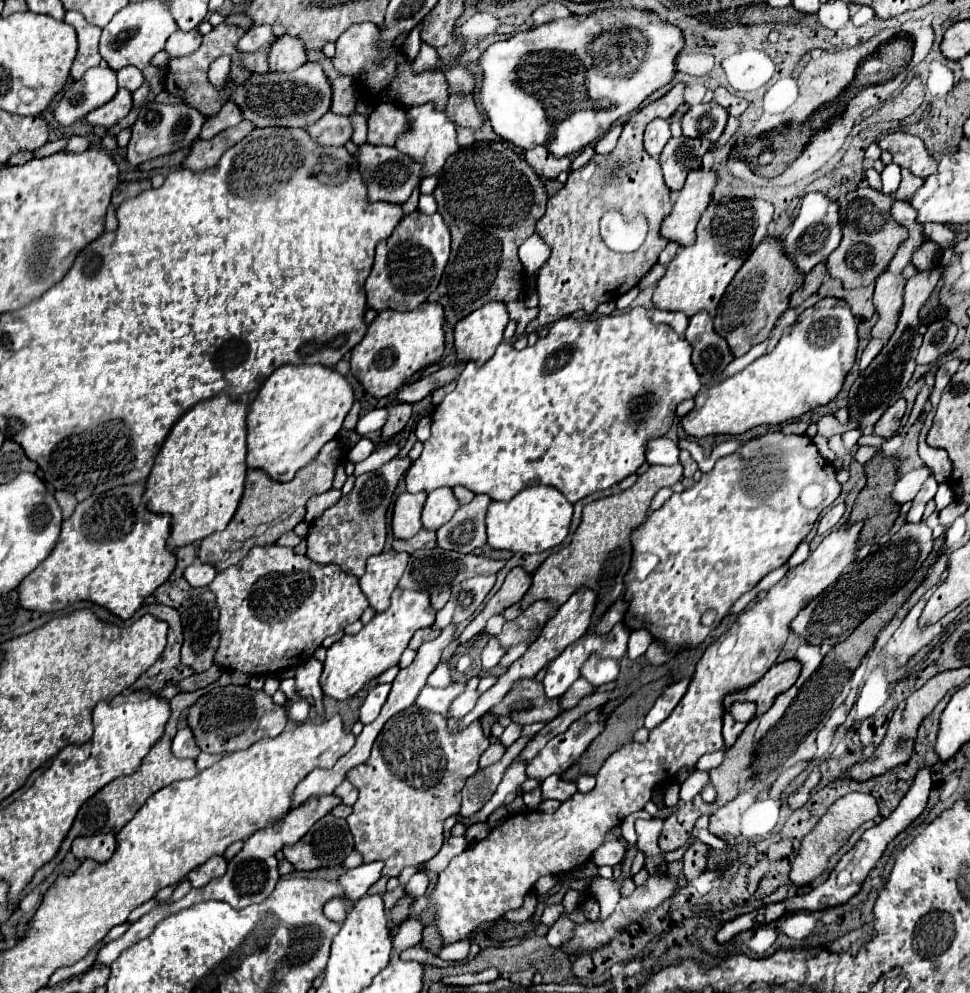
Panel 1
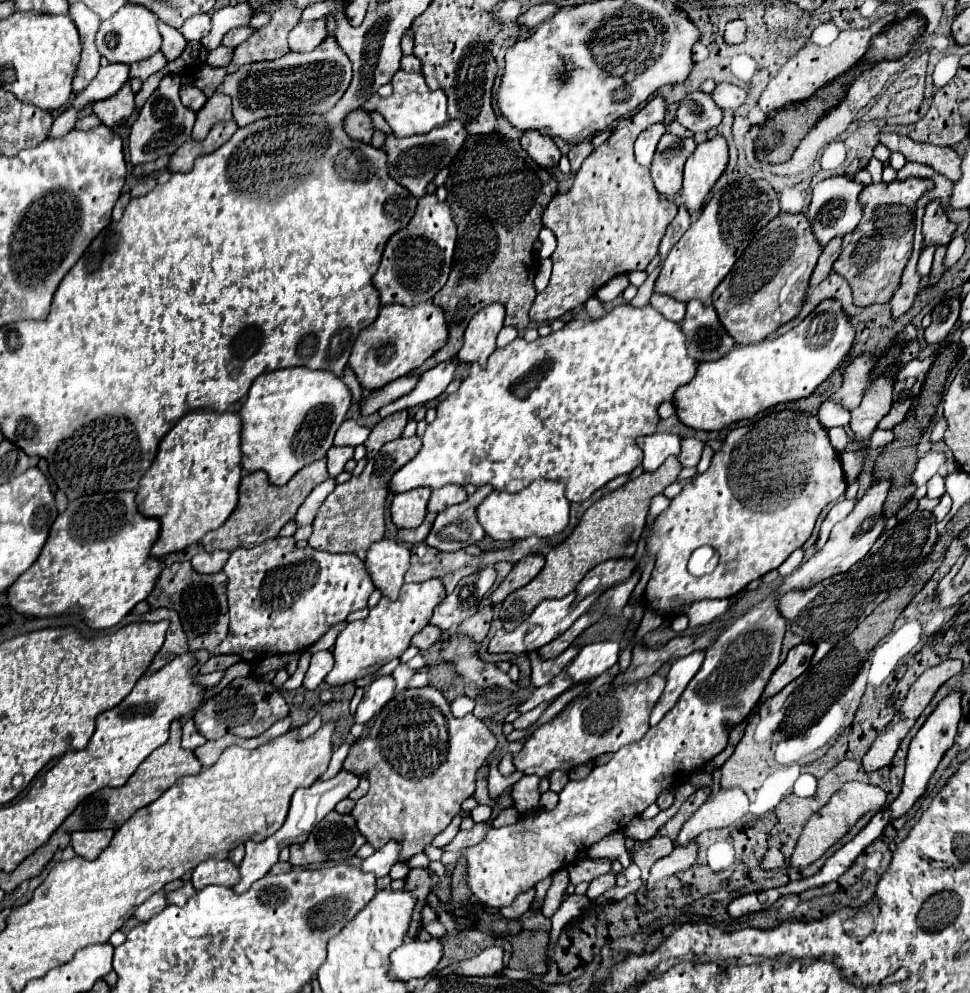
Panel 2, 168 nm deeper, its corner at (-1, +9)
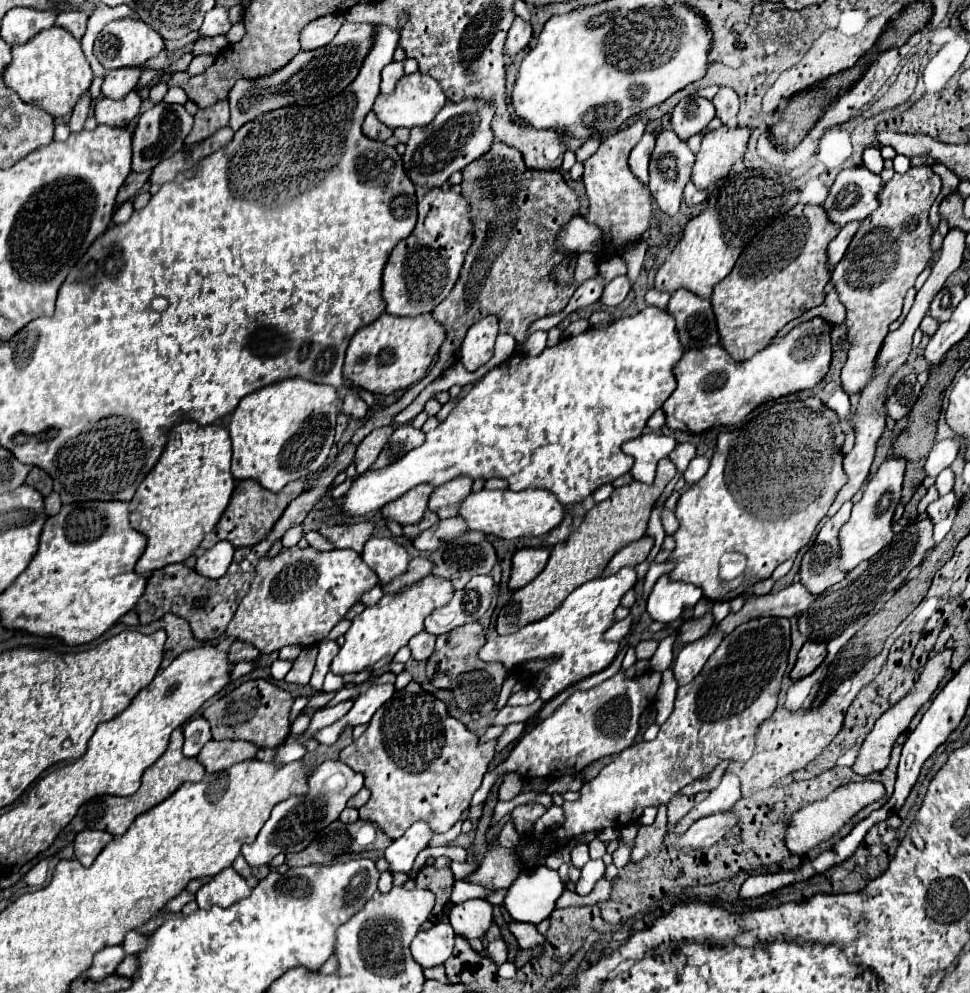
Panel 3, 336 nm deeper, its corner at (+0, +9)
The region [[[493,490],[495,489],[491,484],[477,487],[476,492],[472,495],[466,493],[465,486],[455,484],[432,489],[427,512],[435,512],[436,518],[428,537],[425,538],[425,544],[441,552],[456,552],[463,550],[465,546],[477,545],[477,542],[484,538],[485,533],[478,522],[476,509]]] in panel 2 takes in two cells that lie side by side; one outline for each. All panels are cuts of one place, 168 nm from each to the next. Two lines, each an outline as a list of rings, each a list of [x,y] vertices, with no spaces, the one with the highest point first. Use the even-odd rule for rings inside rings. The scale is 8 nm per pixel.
[[[448,484],[442,488],[432,489],[431,496],[427,504],[427,512],[435,512],[438,515],[440,512],[465,502],[468,497],[465,486]]]
[[[491,484],[479,486],[474,494],[468,495],[465,502],[436,515],[425,544],[441,552],[456,552],[465,546],[477,545],[485,533],[478,522],[476,509],[493,490]]]

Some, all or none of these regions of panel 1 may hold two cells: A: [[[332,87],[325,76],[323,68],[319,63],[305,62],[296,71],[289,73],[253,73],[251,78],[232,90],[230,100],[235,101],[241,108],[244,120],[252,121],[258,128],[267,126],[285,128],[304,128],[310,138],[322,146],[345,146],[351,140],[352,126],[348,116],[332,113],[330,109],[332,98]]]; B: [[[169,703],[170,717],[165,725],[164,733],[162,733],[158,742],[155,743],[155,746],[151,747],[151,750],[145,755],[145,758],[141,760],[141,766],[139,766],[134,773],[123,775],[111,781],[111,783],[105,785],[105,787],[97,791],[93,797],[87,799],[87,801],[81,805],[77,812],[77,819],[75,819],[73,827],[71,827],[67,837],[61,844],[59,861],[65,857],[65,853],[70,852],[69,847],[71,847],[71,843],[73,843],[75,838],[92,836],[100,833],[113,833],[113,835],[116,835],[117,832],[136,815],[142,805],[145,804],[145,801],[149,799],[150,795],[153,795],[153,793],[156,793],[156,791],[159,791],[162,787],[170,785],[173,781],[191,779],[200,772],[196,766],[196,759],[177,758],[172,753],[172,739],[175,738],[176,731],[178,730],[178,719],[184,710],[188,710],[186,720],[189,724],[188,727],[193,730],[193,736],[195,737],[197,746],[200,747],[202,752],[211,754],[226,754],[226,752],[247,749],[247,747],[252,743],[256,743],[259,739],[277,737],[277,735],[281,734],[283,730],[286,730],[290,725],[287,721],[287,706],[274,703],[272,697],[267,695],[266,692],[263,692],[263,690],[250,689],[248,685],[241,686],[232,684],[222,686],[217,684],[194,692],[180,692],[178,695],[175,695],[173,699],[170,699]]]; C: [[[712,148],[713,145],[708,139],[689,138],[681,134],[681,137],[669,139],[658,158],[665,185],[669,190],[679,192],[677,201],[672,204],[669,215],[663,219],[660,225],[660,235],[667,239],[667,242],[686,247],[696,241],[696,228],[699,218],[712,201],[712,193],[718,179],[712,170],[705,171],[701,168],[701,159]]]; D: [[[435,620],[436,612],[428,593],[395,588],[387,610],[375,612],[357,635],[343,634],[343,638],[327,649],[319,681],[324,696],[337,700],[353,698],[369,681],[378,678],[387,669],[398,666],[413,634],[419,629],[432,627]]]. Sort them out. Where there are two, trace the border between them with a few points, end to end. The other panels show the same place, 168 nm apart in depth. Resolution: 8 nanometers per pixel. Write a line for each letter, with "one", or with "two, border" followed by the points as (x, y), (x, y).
A: two, border (330, 110), (327, 110), (317, 120), (307, 123), (303, 127)
B: two, border (209, 688), (198, 698), (188, 709)
C: two, border (700, 168), (693, 169), (686, 176), (678, 191)
D: one

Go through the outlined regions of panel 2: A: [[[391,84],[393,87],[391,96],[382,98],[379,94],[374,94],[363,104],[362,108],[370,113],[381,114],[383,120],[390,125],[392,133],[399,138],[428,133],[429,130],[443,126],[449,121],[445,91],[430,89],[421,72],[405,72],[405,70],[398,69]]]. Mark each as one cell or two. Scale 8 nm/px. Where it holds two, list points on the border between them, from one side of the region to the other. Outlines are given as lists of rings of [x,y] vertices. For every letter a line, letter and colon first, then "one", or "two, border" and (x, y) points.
A: one

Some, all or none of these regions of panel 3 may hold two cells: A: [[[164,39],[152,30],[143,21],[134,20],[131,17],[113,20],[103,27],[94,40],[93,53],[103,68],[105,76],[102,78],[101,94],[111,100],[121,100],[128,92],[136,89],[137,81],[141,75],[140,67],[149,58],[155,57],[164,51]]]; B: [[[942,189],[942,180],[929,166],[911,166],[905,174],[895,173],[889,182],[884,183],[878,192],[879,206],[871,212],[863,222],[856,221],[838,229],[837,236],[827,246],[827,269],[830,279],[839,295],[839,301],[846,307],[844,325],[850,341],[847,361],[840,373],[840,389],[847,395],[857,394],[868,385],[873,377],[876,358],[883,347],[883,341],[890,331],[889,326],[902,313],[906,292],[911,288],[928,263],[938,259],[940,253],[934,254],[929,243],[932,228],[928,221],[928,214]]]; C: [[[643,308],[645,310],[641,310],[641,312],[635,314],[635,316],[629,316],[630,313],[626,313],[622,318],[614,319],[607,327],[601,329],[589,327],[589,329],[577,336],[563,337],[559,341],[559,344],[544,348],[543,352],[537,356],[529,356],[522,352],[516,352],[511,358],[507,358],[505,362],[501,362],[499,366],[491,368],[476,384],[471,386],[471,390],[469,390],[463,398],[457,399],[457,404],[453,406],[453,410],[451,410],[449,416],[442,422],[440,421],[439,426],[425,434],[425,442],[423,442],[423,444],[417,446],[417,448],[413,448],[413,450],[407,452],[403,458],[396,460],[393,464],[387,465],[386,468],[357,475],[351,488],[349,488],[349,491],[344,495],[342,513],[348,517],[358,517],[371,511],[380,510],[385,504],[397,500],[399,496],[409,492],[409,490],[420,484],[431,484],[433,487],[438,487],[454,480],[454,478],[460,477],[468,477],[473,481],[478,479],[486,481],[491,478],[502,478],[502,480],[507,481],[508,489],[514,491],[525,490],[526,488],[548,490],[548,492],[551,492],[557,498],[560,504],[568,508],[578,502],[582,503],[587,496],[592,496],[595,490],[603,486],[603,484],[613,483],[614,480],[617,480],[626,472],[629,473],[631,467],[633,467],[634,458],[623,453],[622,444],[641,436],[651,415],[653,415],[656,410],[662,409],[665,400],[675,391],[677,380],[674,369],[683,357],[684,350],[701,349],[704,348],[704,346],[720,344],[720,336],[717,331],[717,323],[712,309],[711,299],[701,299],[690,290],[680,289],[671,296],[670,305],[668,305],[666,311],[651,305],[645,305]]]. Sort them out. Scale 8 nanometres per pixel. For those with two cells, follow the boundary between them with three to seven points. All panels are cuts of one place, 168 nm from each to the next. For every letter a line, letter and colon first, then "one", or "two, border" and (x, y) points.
A: two, border (139, 67), (122, 66), (106, 71)
B: two, border (860, 223), (850, 239), (844, 254), (831, 271)
C: two, border (665, 311), (674, 320), (678, 340), (684, 349)

